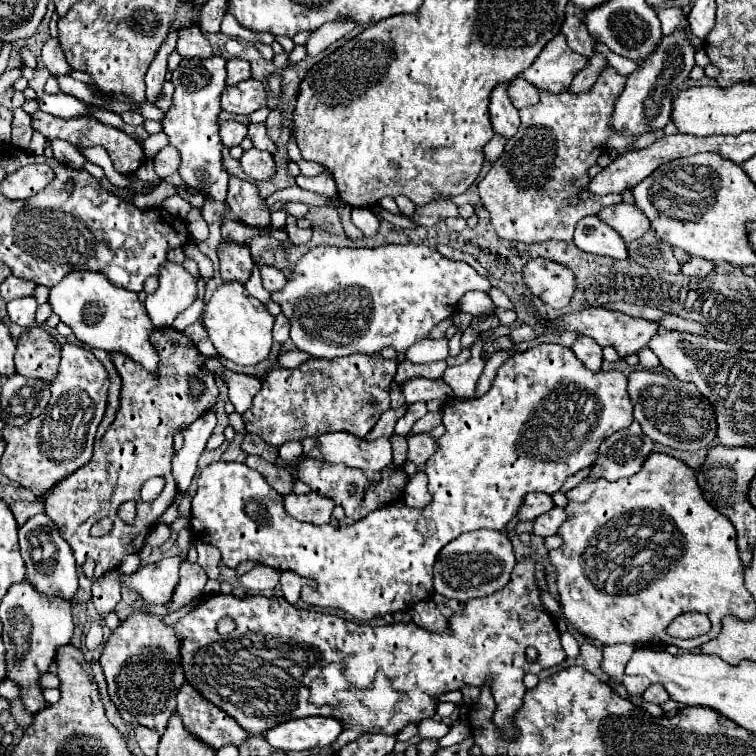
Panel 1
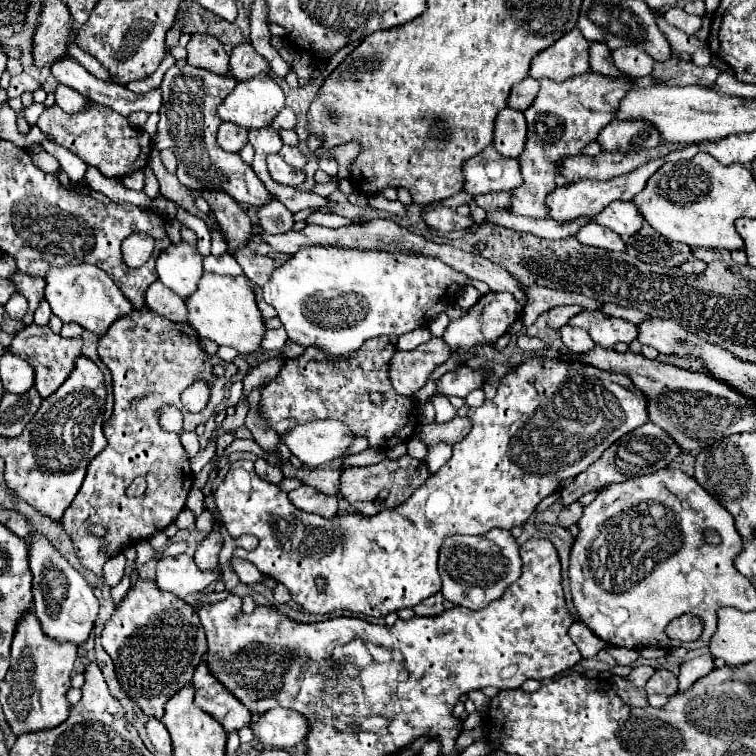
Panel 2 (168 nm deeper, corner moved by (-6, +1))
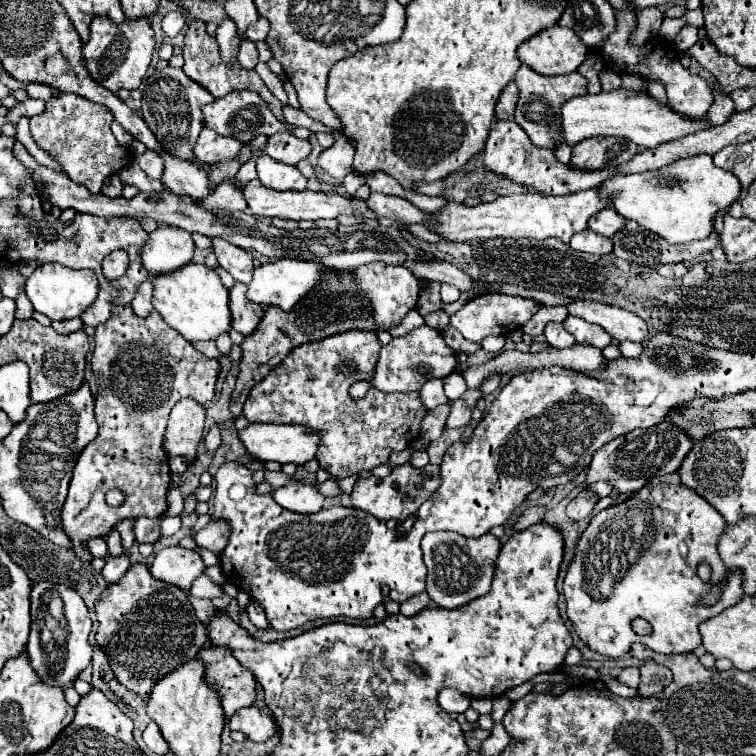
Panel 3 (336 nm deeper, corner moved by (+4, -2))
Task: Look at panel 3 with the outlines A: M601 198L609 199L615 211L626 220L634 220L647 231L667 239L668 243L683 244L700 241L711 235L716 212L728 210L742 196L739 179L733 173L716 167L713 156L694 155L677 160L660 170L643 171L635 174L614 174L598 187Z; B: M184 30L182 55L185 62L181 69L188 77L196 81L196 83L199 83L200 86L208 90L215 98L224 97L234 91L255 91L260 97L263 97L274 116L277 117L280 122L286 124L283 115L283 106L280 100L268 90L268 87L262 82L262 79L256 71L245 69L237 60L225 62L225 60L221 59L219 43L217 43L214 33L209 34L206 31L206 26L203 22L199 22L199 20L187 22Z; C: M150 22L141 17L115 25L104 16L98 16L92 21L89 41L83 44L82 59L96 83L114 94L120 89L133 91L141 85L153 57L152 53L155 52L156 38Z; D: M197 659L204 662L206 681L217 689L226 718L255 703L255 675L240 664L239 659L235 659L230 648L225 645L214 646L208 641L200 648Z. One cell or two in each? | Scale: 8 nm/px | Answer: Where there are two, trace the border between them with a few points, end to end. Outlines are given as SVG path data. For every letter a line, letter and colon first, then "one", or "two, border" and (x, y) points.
A: one
B: one
C: one
D: one

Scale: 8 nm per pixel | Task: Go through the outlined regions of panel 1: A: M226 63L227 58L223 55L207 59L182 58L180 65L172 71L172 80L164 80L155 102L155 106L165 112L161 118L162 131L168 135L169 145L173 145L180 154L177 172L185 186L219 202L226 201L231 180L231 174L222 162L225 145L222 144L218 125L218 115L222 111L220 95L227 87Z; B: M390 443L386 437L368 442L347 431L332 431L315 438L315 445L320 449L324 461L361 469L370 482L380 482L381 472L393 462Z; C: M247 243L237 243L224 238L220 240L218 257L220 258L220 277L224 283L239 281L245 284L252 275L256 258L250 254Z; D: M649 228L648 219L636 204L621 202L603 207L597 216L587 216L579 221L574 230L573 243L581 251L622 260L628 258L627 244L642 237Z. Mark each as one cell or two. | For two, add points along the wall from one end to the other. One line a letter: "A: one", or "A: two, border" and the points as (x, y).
A: two, border (171, 81), (171, 103), (166, 112)
B: one
C: one
D: two, border (596, 216), (606, 225), (609, 225), (627, 243)

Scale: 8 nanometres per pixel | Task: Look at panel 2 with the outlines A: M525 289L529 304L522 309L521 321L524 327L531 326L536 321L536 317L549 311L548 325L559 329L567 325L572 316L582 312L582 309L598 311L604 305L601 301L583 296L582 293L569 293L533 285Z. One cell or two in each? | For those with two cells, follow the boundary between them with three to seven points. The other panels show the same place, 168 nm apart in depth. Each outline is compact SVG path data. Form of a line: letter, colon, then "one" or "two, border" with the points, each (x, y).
A: two, border (583, 308), (578, 304), (561, 304), (555, 305), (549, 311)

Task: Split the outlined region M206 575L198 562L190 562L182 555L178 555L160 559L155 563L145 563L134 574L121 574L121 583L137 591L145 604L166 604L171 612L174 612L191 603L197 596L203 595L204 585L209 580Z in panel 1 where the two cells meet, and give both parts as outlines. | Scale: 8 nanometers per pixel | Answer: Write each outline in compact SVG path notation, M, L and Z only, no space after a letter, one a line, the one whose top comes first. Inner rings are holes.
M178 555L145 563L134 574L121 574L121 583L137 591L145 604L167 604L180 581L179 565L183 559L182 555Z
M186 558L179 565L180 581L176 587L172 600L167 603L171 612L177 611L197 596L203 595L204 585L209 580L204 569L198 562L190 562Z

